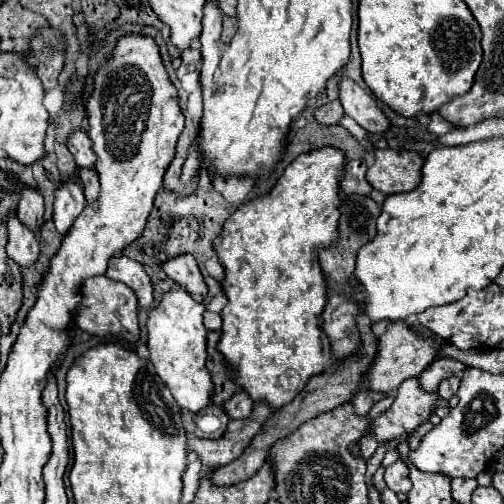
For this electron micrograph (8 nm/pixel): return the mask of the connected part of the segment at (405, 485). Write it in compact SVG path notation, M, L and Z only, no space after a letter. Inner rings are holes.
M395 461L393 465L389 465L385 469L385 475L383 475L387 487L395 493L407 493L411 489L411 481L409 481L409 467L405 461Z

